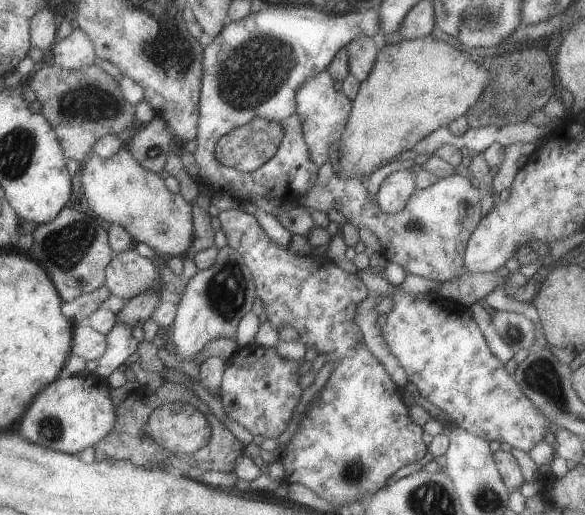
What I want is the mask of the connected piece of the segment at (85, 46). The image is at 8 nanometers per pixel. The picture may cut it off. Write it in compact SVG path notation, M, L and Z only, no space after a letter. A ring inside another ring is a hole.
M74 27L73 32L54 45L52 59L62 69L72 71L94 66L98 63L92 38Z

